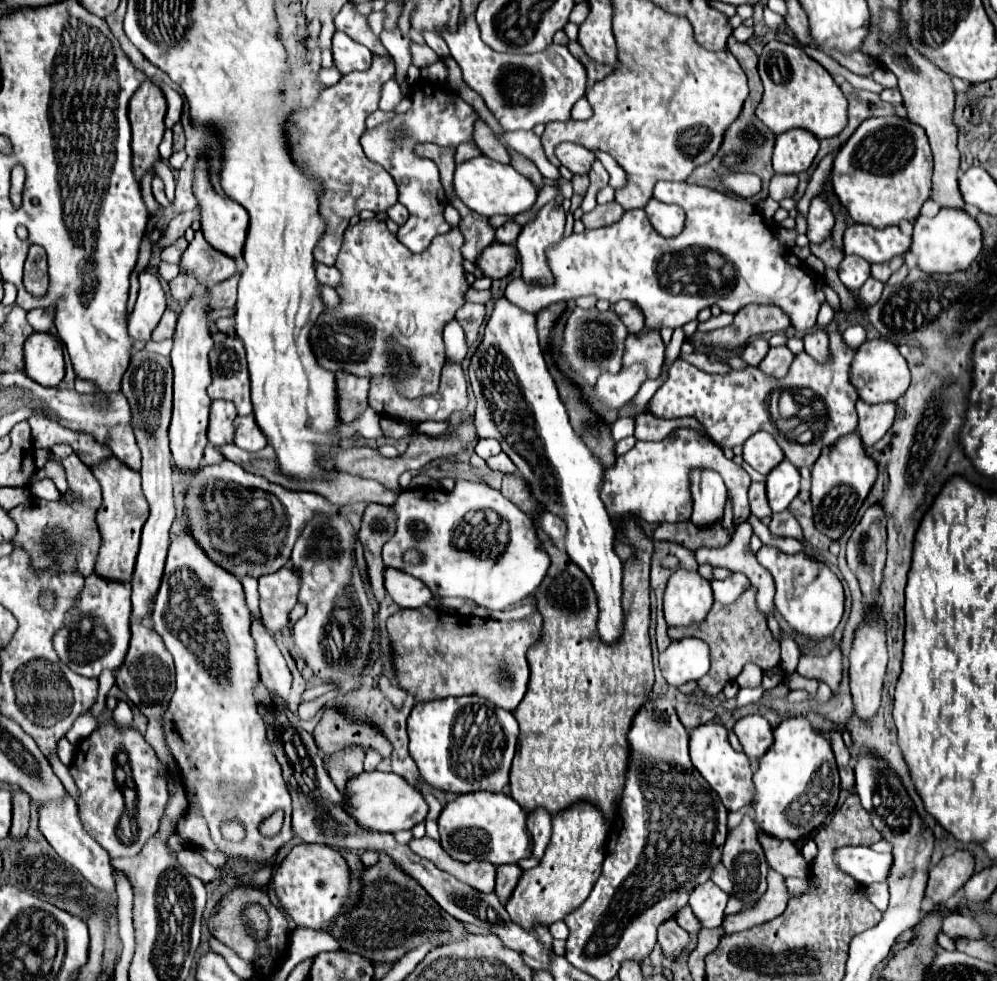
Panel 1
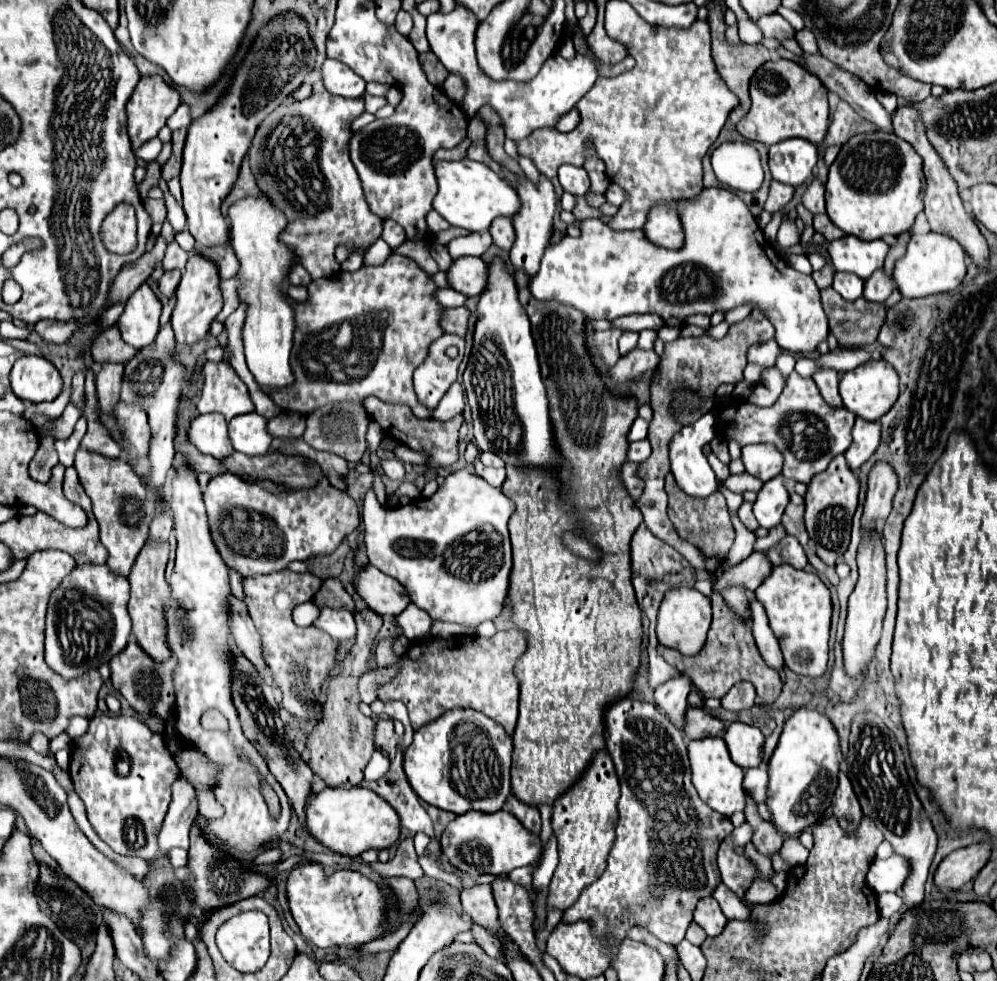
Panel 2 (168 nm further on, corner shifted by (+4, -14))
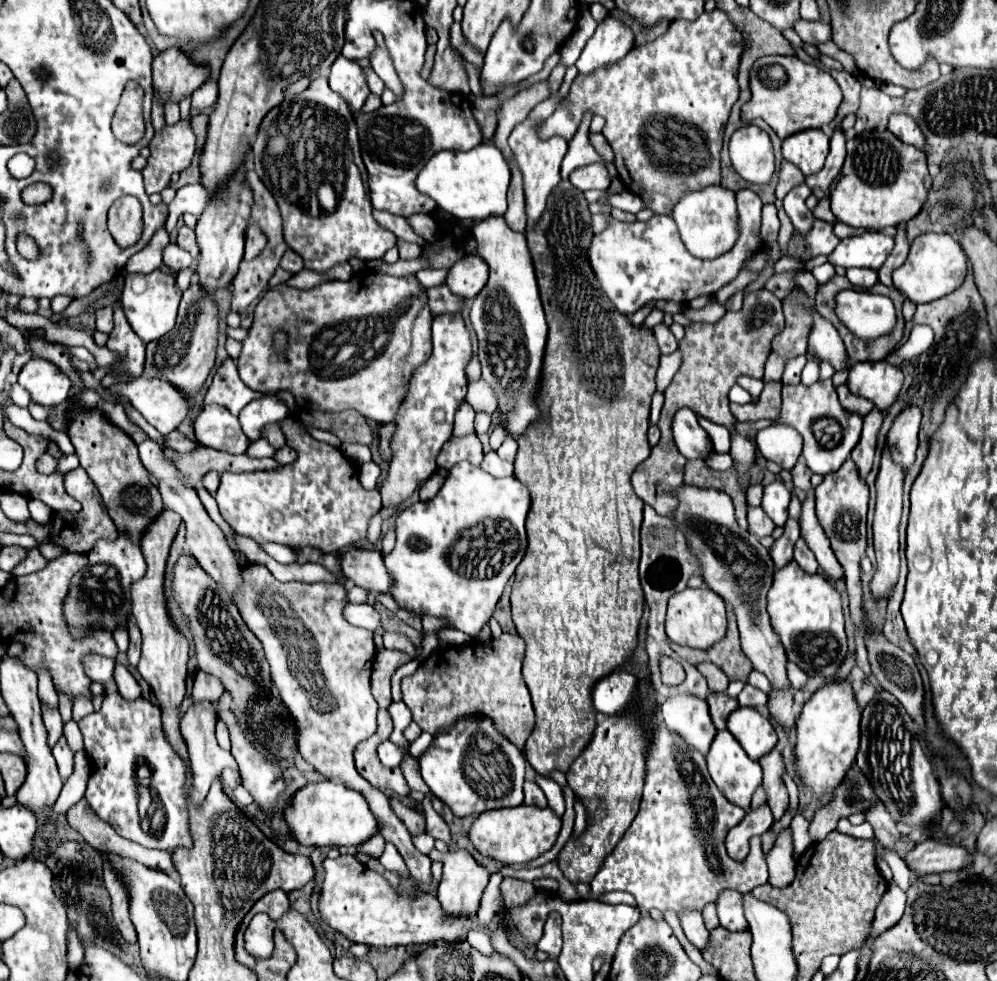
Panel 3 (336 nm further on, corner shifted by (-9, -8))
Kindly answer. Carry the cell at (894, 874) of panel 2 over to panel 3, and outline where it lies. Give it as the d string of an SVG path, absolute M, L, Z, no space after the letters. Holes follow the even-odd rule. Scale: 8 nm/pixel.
M926 839L916 845L908 857L906 865L916 873L946 873L946 871L960 871L972 863L974 855L960 845L940 843L936 839Z

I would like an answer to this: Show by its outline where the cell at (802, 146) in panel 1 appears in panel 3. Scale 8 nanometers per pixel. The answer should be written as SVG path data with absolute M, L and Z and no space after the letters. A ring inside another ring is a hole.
M806 129L782 141L782 157L794 163L804 175L814 175L824 167L828 155L828 135L822 129Z

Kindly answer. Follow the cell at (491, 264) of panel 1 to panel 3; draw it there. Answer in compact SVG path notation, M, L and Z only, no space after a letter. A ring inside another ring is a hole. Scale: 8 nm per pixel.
M466 255L460 259L446 277L446 285L452 293L456 293L462 299L476 297L480 289L488 281L488 265L480 261L478 255Z

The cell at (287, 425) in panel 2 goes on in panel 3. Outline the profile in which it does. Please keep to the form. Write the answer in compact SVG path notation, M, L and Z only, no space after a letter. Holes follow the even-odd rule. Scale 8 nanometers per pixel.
M278 423L266 425L266 427L264 427L264 433L262 433L262 439L266 439L274 449L280 449L280 447L286 445L286 437L284 437L284 433L280 431Z

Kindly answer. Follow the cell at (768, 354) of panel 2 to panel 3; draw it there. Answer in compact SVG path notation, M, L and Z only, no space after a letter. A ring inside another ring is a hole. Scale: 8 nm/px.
M788 297L782 301L782 305L784 305L786 329L772 341L771 352L764 369L765 381L781 381L788 359L804 355L808 345L808 325L812 325L812 317L808 317L808 309L800 309L800 305L792 305Z

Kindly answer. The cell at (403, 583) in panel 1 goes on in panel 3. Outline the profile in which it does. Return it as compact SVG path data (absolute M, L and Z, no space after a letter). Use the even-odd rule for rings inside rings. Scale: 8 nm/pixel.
M352 549L340 555L340 569L348 583L354 583L370 593L390 593L392 579L384 567L382 555L368 549Z

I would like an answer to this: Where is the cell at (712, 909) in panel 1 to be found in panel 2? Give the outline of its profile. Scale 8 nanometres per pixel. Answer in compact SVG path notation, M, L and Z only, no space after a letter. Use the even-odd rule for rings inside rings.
M703 897L693 911L693 921L701 925L709 937L717 937L723 931L727 917L713 897Z

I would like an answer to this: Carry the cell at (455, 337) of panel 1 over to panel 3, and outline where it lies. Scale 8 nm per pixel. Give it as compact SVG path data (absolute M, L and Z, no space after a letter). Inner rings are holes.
M440 313L432 319L432 355L408 385L408 393L396 411L396 431L392 435L392 457L388 461L388 475L380 485L382 509L398 507L436 471L436 455L442 445L452 437L454 413L466 397L466 363L472 353L470 335L460 313Z

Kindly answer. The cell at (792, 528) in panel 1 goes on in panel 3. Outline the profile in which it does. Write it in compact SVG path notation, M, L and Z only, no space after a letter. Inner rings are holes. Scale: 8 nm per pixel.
M798 539L796 547L794 547L794 559L796 559L796 563L798 563L806 573L816 573L818 561L816 561L814 553L808 549L808 545L806 545L802 539Z

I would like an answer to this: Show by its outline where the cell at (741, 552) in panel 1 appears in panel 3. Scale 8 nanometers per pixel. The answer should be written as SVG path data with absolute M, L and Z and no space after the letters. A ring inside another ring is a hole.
M788 663L788 677L790 677L790 683L794 689L804 689L804 685L808 681L808 675L794 663Z

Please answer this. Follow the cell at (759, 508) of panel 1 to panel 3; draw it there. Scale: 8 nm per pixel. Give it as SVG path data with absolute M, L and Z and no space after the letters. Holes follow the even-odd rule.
M750 507L748 509L748 531L756 537L766 537L774 531L772 519L762 511L762 507Z

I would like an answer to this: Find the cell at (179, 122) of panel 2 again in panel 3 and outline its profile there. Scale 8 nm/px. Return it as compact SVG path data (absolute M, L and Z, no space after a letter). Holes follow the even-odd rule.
M208 79L202 89L196 89L192 93L192 107L194 109L204 109L204 107L212 107L216 103L216 95L218 95L218 83Z

